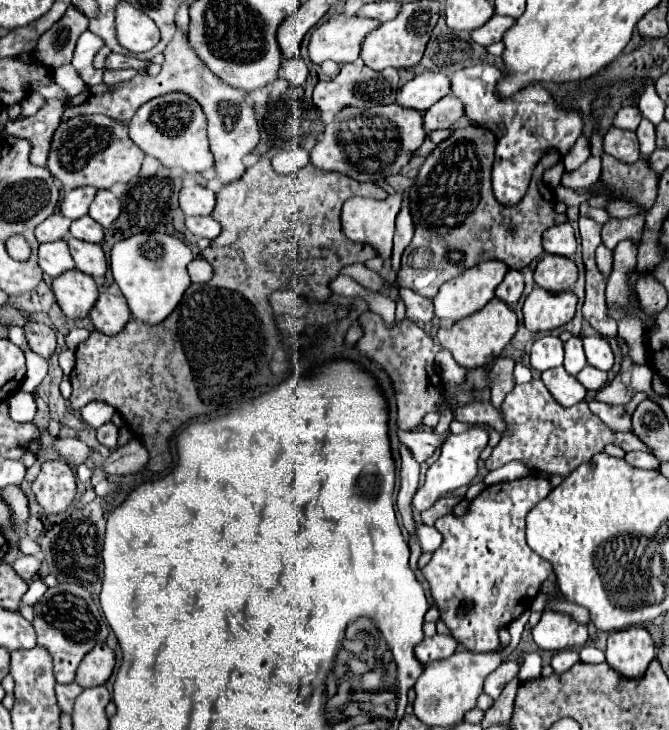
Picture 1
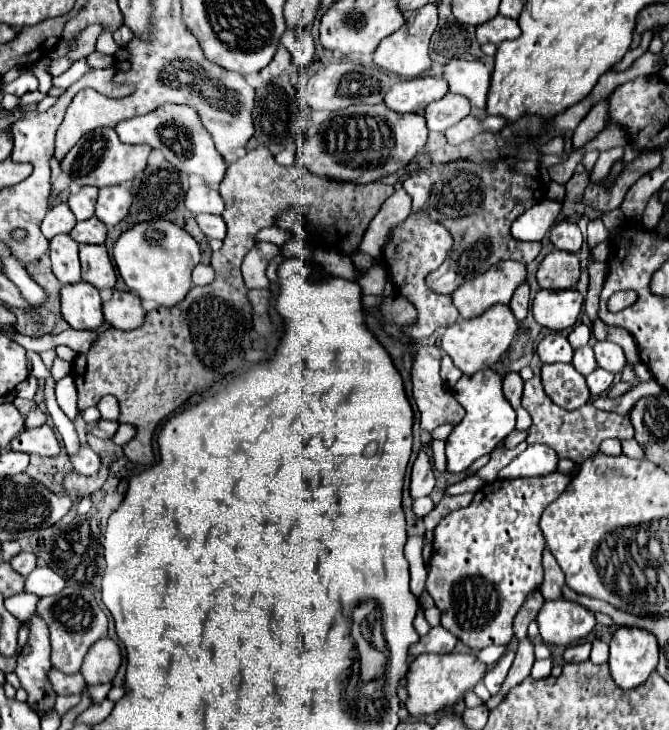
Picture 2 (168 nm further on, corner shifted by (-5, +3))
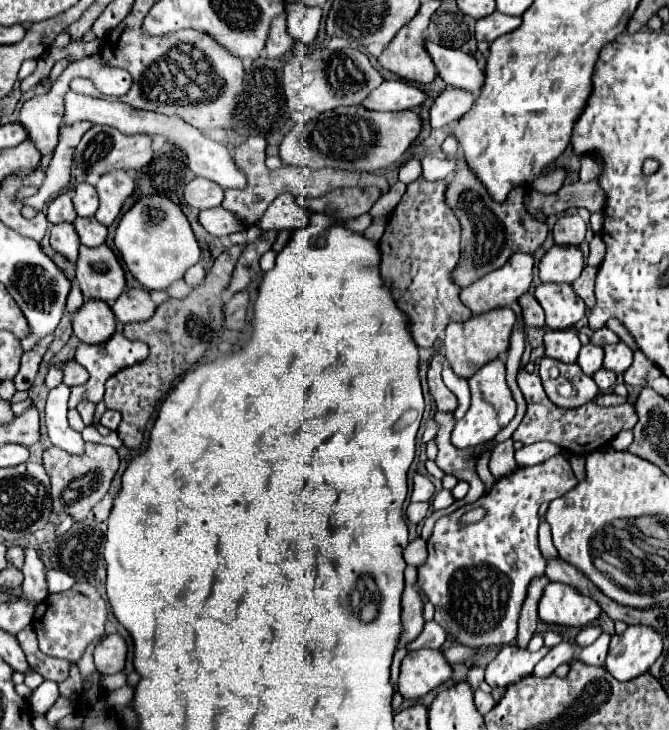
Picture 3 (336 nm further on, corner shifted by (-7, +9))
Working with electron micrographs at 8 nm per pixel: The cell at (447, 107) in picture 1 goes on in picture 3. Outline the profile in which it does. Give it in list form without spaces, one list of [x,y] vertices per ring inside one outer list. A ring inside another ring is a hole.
[[[465,89],[443,91],[431,107],[431,127],[447,127],[459,121],[471,107],[475,95]]]

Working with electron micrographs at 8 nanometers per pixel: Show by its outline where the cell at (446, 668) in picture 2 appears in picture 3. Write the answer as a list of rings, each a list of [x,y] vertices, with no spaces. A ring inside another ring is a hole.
[[[439,649],[409,651],[401,661],[399,693],[405,699],[419,699],[451,677],[451,665]]]

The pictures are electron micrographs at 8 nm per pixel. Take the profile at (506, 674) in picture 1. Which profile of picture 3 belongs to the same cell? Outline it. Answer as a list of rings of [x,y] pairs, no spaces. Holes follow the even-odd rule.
[[[515,643],[505,645],[497,657],[487,665],[485,669],[485,681],[491,687],[509,687],[517,683],[519,679],[533,673],[533,667],[547,655],[547,647],[543,645],[537,653],[529,653],[525,649],[519,649]]]

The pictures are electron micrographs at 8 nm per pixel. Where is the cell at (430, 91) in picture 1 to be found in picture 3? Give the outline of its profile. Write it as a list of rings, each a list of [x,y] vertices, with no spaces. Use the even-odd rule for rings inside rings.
[[[383,81],[361,103],[371,111],[405,111],[419,107],[427,95],[407,81]]]

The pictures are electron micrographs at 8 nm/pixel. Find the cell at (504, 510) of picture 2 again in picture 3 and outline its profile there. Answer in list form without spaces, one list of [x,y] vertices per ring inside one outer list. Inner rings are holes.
[[[555,455],[533,467],[519,467],[511,475],[499,479],[493,489],[479,497],[475,503],[457,509],[455,513],[441,517],[435,523],[435,531],[427,541],[429,557],[423,565],[417,567],[417,589],[427,595],[427,599],[435,605],[435,621],[447,631],[449,637],[467,647],[493,647],[493,645],[509,645],[517,639],[517,619],[527,595],[527,587],[535,575],[545,573],[545,557],[537,545],[537,529],[539,529],[539,507],[543,501],[553,501],[563,497],[577,485],[571,463],[563,455]],[[475,507],[487,509],[483,521],[473,525],[459,525],[459,517]]]

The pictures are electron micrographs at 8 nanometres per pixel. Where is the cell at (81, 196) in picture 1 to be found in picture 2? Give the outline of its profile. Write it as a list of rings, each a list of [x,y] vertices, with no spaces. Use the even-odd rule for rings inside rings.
[[[81,187],[77,193],[73,193],[67,201],[69,209],[75,213],[77,221],[91,219],[95,213],[95,201],[97,201],[97,187]]]

